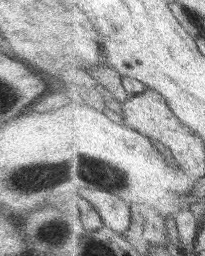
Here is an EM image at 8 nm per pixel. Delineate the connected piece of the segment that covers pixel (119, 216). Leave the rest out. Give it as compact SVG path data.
M86 187L81 195L94 205L94 208L102 215L104 225L120 234L131 227L132 207L128 201L115 197L113 192Z

